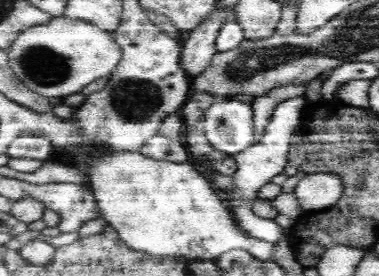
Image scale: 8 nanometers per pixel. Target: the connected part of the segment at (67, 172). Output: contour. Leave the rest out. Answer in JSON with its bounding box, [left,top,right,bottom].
[24,160,89,188]

